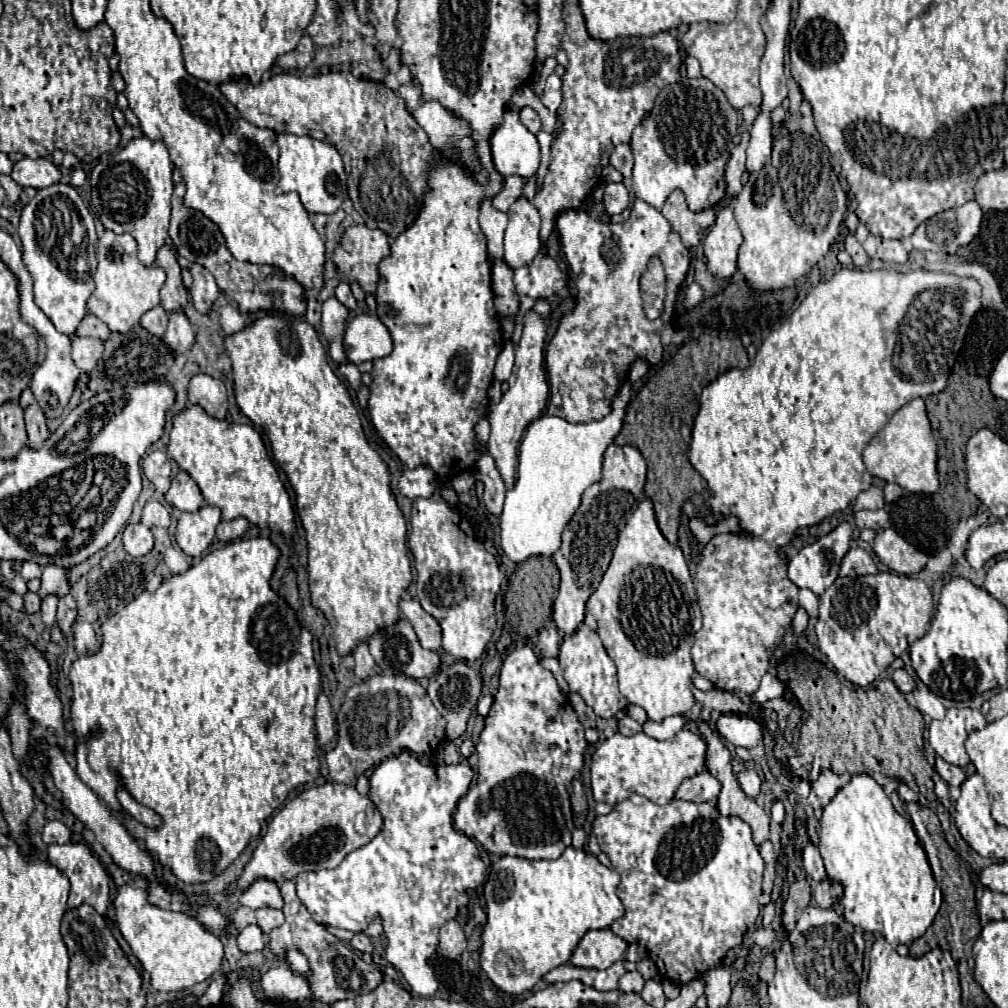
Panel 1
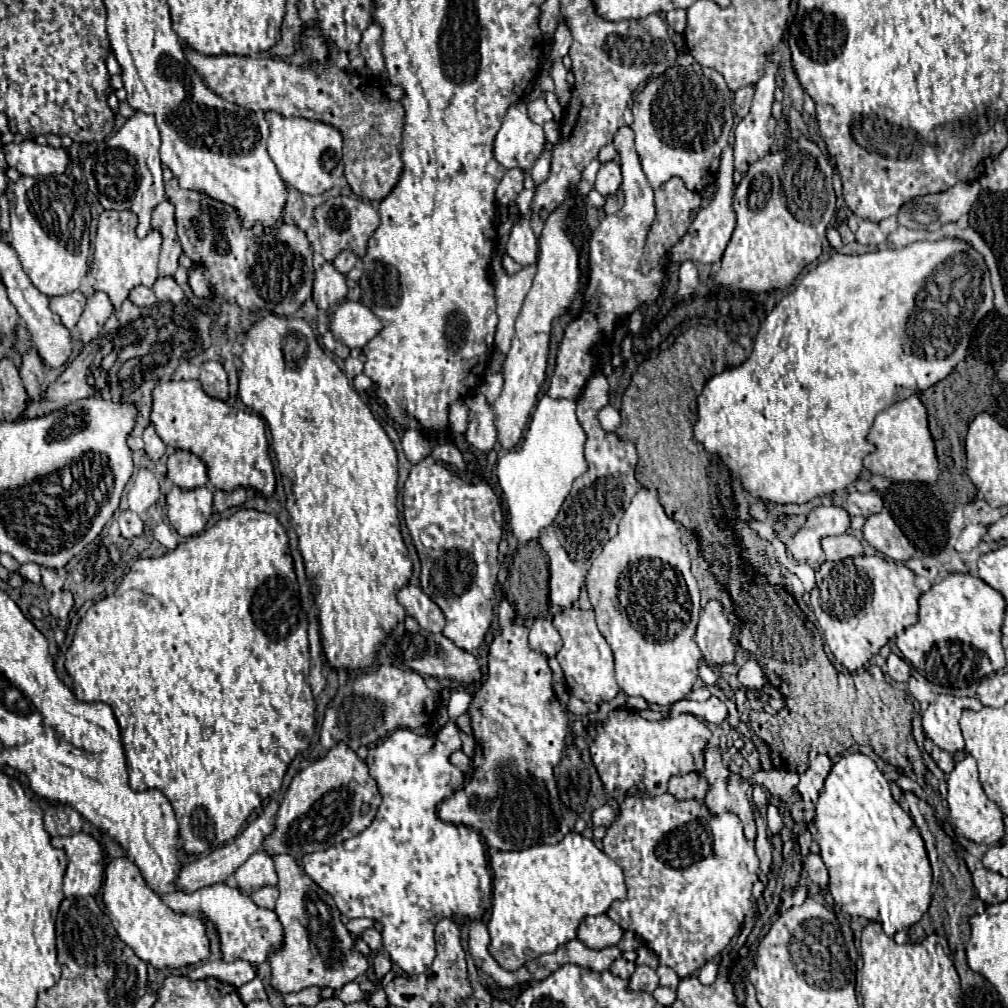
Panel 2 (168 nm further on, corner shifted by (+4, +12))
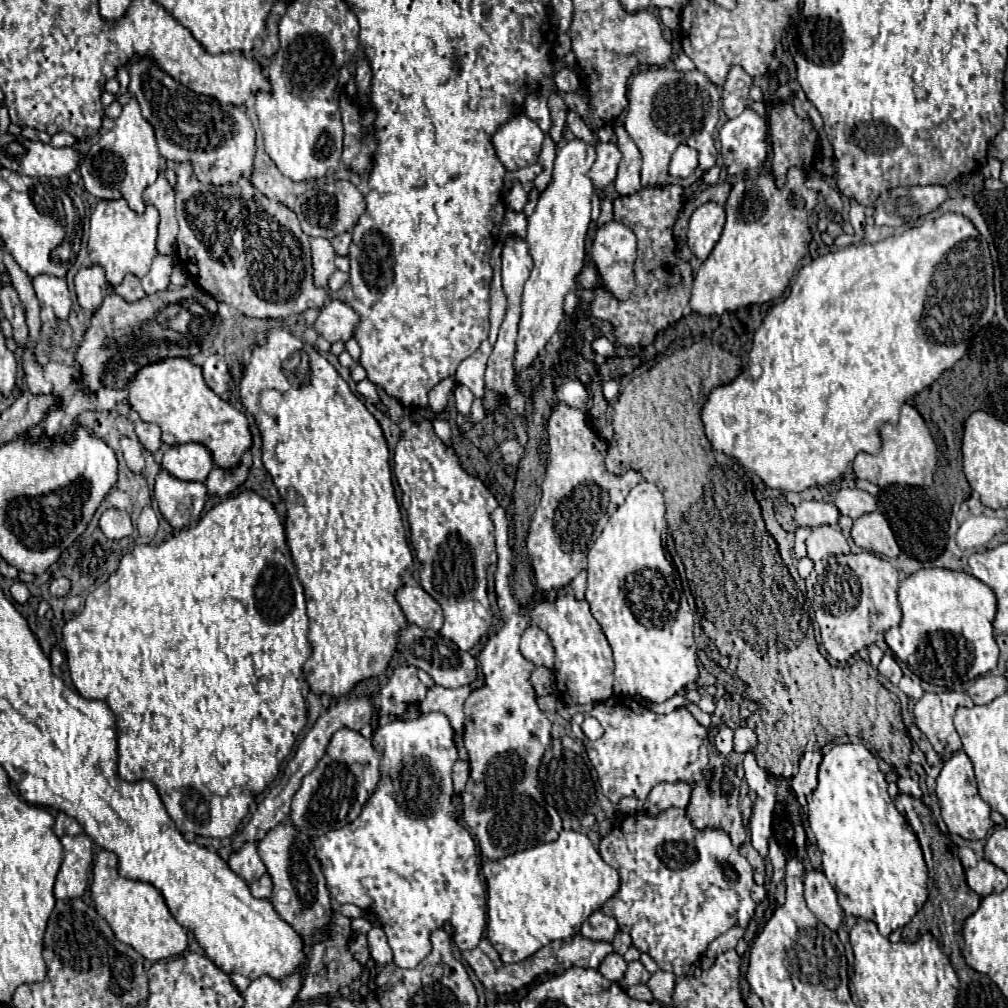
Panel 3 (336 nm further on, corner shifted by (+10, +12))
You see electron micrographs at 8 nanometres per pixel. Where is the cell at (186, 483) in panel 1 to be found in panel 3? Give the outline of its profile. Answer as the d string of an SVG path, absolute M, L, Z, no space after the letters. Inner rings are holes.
M197 442L171 446L165 452L161 466L179 480L195 480L195 482L205 482L209 472L215 468L209 448Z

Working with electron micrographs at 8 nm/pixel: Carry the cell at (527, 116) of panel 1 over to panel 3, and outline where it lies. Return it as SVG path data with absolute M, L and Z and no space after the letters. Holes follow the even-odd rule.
M529 94L525 100L525 114L535 120L539 124L539 128L547 134L551 128L551 116L549 116L549 108L543 96L539 94Z

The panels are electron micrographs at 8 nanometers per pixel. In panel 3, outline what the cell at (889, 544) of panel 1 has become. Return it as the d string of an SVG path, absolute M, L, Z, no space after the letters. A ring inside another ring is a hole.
M879 510L857 518L851 528L851 538L859 548L863 548L867 552L883 554L887 558L899 556L899 552L901 552L895 536L889 528L889 522L885 520L885 516Z

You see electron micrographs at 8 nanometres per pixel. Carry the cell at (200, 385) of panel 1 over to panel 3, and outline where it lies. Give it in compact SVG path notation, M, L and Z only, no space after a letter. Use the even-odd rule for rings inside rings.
M211 354L203 364L203 376L215 394L225 394L229 388L229 366L221 354Z

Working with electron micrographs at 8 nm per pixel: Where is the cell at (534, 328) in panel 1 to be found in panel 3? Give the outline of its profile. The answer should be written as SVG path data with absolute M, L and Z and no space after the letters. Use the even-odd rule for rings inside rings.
M581 138L567 140L561 150L557 150L553 174L547 188L539 194L535 214L527 220L525 242L535 268L525 282L523 290L523 316L519 322L517 338L517 368L525 368L533 362L537 354L543 352L547 340L555 334L559 322L563 320L563 298L575 288L577 274L583 270L585 258L585 236L591 222L591 196L595 192L591 178L587 176L591 164L595 162L595 148Z

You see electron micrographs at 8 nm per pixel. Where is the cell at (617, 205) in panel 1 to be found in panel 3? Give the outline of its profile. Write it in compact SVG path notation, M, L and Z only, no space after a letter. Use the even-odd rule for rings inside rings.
M597 138L597 158L589 170L589 178L593 180L595 188L605 188L615 180L617 166L621 160L621 150L615 142L599 142Z

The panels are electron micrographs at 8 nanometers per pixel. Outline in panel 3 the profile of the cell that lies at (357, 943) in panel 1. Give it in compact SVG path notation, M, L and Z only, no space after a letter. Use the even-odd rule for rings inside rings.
M371 928L369 934L367 934L367 938L369 938L371 956L373 956L373 960L379 966L383 966L383 964L387 964L387 962L393 960L393 952L391 952L391 948L387 944L387 936L385 936L385 932L381 928Z

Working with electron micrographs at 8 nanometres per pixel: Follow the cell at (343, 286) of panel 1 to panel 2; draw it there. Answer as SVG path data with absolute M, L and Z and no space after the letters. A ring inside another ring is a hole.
M341 252L341 254L333 260L335 268L337 268L341 274L349 274L349 270L353 270L353 268L357 266L357 262L359 262L359 258L357 258L355 254L351 254L351 252Z

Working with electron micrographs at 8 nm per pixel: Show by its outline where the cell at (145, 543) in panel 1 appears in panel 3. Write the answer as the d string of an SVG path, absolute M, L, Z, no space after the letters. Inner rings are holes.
M109 508L101 514L99 528L109 540L121 540L133 532L129 514L125 510L117 510L117 508Z

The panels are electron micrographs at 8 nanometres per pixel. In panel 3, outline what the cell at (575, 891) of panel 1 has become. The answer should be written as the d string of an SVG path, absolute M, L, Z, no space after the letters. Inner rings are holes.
M563 830L555 842L511 854L501 860L483 860L481 868L487 884L487 938L503 962L521 962L553 940L565 940L579 932L581 924L619 890L619 874L603 862L587 834Z

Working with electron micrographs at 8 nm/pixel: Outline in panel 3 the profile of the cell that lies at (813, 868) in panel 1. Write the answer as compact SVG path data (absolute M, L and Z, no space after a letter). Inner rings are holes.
M809 872L805 876L805 900L809 910L821 920L827 928L839 930L843 922L843 910L837 902L837 894L823 872Z

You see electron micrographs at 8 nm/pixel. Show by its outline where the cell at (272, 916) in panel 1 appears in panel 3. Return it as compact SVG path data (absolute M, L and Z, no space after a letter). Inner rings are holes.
M263 874L257 882L251 884L251 894L255 898L269 898L271 890L273 890L273 884L271 884L271 876L269 874Z

